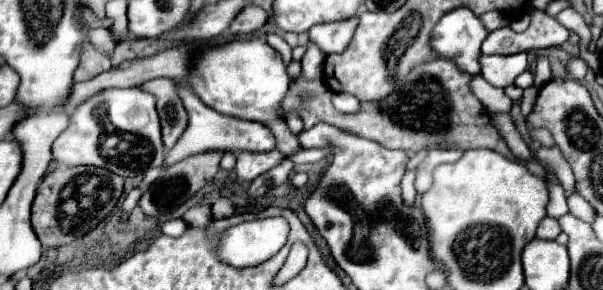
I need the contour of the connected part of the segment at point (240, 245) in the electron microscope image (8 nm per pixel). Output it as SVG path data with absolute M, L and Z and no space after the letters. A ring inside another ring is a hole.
M263 218L229 228L221 236L219 260L231 266L257 266L275 256L287 240L285 218Z

